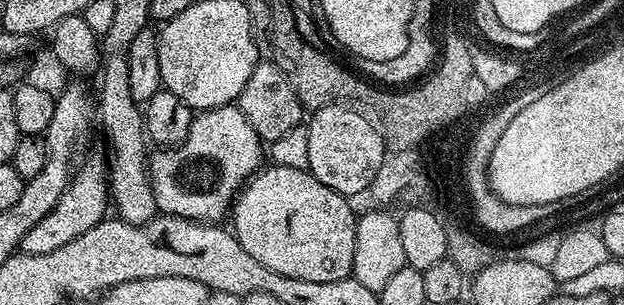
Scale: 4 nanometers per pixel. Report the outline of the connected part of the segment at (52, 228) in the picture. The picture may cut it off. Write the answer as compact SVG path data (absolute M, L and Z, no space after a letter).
M102 163L92 169L84 168L72 176L68 188L58 198L57 205L24 238L19 251L26 254L50 254L50 250L58 250L58 246L66 246L66 242L74 242L82 234L86 234L99 220L105 219L110 208L110 185L106 179L106 168Z

